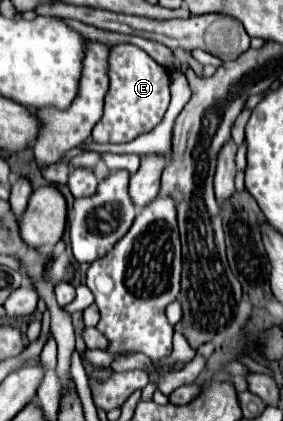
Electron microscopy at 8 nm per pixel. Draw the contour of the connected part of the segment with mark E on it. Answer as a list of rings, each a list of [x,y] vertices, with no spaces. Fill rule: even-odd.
[[[118,44],[110,52],[108,76],[110,90],[106,94],[104,116],[92,130],[94,142],[130,142],[162,122],[170,104],[170,76],[164,66],[134,44]]]

